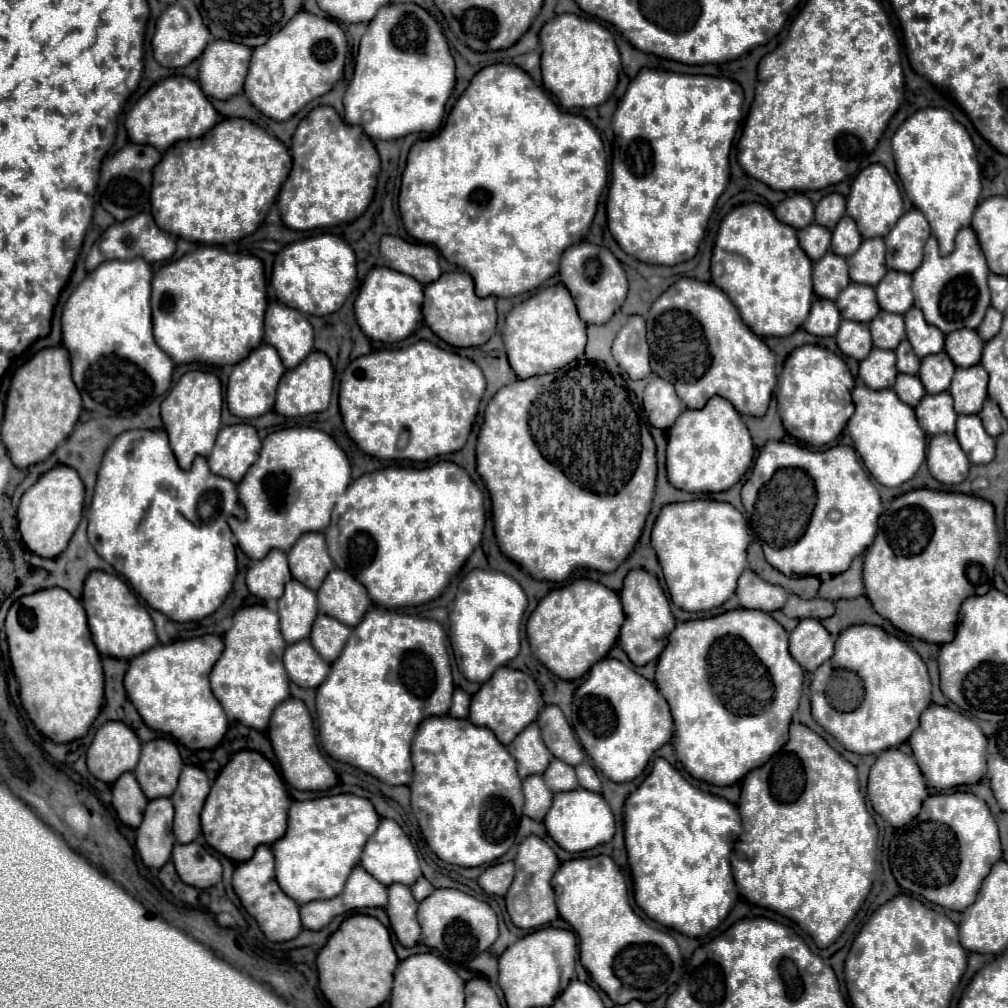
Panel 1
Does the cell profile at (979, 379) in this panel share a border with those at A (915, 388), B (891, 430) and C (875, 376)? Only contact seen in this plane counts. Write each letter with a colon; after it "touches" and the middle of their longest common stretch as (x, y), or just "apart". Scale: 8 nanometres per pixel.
A: apart
B: apart
C: apart

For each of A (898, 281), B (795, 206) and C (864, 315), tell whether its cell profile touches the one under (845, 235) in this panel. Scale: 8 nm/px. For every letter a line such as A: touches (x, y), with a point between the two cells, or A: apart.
A: apart
B: apart
C: apart

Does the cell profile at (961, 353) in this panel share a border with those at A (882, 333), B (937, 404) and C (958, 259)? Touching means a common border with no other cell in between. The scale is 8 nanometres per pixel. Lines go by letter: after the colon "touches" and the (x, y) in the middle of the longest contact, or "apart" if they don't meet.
A: apart
B: apart
C: touches (960, 329)

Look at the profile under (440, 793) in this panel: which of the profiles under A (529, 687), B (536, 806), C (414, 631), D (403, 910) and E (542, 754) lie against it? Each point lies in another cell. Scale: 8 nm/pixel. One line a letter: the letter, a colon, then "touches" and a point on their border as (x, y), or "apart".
A: touches (489, 729)
B: touches (523, 797)
C: touches (412, 742)
D: apart
E: touches (514, 761)

